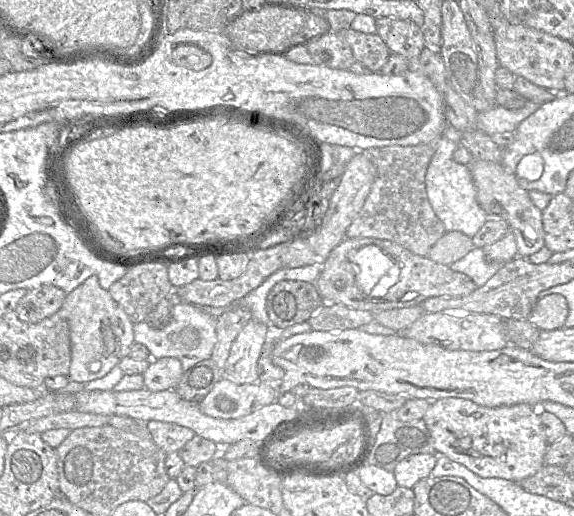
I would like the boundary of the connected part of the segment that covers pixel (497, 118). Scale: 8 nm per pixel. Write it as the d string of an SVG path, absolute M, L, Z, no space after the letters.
M527 100L519 109L507 109L496 104L487 111L478 112L478 128L489 136L500 132L514 132L518 125L542 104L544 103Z

